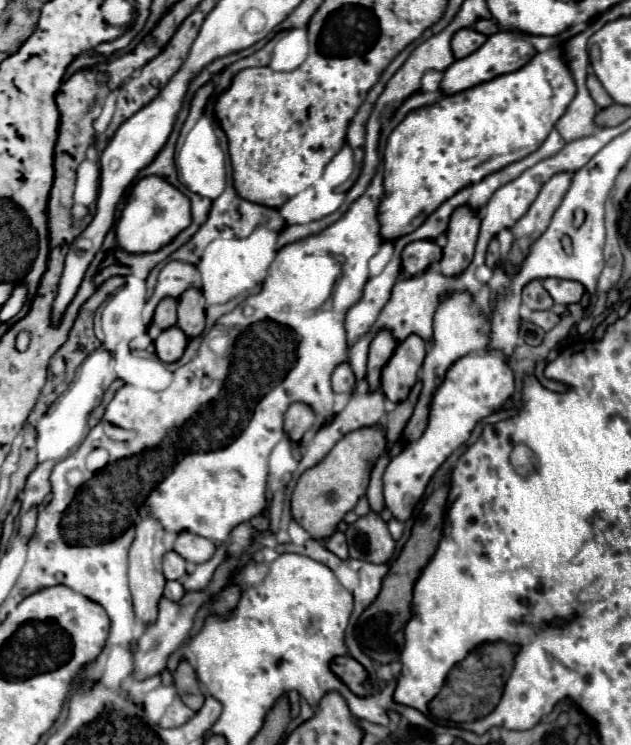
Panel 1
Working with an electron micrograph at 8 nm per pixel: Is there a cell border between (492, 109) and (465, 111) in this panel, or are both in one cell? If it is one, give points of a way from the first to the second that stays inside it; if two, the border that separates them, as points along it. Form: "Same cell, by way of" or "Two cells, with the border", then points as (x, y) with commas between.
Same cell, by way of (479, 112)

